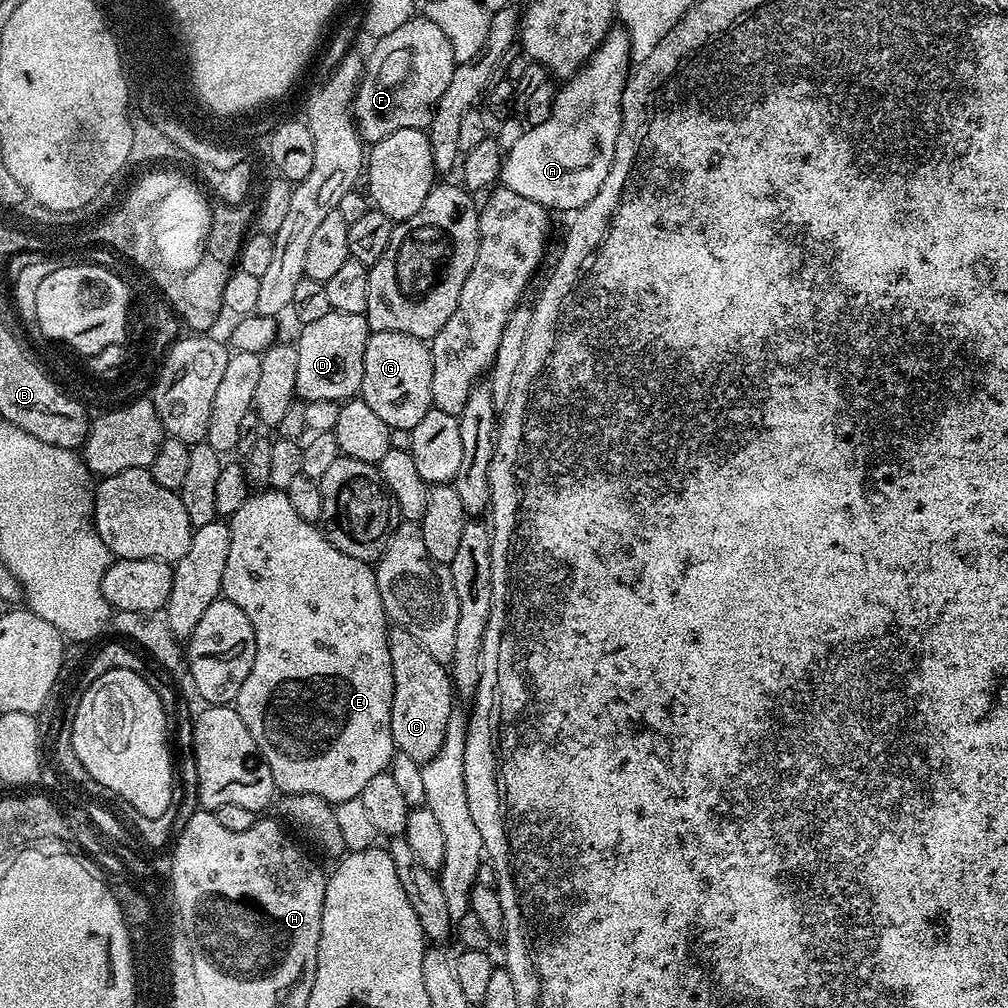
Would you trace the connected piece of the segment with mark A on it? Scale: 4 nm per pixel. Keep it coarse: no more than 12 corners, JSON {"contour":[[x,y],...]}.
{"contour":[[614,26],[504,152],[499,183],[575,214],[602,190],[632,67]]}

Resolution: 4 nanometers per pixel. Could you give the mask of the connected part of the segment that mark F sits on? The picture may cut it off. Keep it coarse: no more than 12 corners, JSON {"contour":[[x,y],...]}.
{"contour":[[423,14],[367,53],[352,119],[369,145],[427,129],[457,66]]}

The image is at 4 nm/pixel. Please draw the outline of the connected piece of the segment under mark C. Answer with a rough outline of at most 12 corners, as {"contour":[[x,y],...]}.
{"contour":[[389,631],[397,751],[441,749],[456,700],[449,669]]}

